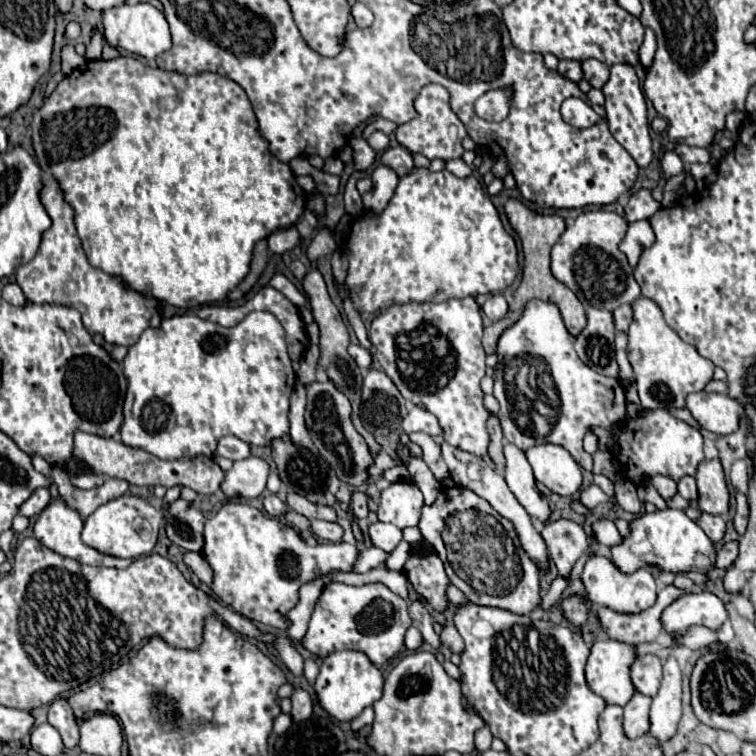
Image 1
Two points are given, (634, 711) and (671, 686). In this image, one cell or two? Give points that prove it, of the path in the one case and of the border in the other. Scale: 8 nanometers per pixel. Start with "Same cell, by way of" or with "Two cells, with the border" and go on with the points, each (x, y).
Two cells, with the border (648, 733), (649, 728), (651, 727), (650, 709), (652, 699)

